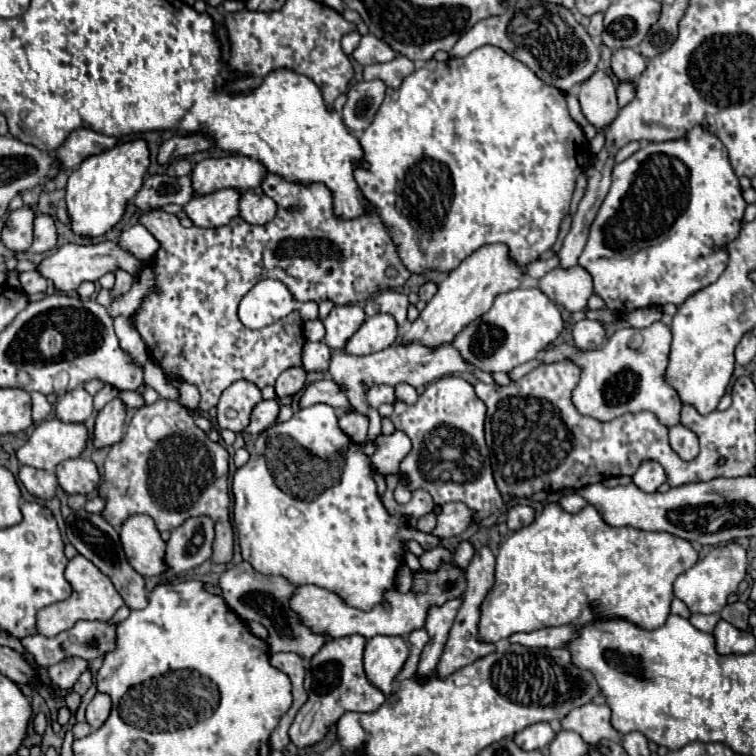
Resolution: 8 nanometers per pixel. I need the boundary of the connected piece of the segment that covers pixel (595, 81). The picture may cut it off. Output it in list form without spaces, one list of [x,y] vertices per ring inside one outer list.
[[[595,71],[579,85],[579,103],[587,121],[603,131],[619,113],[613,79],[605,71]]]

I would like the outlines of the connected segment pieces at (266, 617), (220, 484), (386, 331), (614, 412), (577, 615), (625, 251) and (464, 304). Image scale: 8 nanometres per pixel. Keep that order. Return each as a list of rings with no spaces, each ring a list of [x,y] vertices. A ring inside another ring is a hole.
[[[241,561],[239,565],[227,569],[221,575],[219,587],[223,589],[225,603],[239,617],[245,617],[247,621],[257,621],[267,629],[267,633],[269,633],[267,645],[269,645],[271,653],[291,651],[291,653],[297,653],[303,661],[309,661],[327,643],[327,635],[315,633],[311,627],[301,623],[299,615],[291,609],[291,597],[297,587],[293,583],[289,583],[285,577],[263,575],[263,573],[255,571],[249,563]]]
[[[157,399],[153,405],[145,405],[137,409],[133,415],[125,437],[115,443],[105,459],[105,475],[99,485],[97,495],[105,501],[105,509],[101,517],[109,521],[117,531],[123,525],[123,517],[131,517],[137,513],[149,515],[159,531],[173,531],[179,527],[187,517],[193,515],[209,515],[217,523],[217,539],[213,547],[213,561],[227,563],[233,557],[233,529],[229,523],[229,455],[219,445],[213,443],[193,421],[191,413],[181,407],[177,401]]]
[[[377,313],[357,329],[357,333],[349,339],[345,351],[349,351],[351,355],[369,355],[391,347],[397,337],[399,329],[393,315]]]
[[[657,321],[645,329],[619,329],[597,351],[579,351],[573,345],[553,347],[551,351],[543,353],[543,361],[559,361],[563,355],[581,365],[581,393],[571,395],[571,401],[581,415],[607,423],[625,413],[651,411],[665,427],[673,427],[679,423],[679,411],[683,405],[677,397],[677,391],[665,383],[669,347],[671,331],[667,325]]]
[[[547,503],[543,513],[529,525],[523,527],[515,533],[511,533],[503,543],[501,543],[495,563],[495,583],[489,589],[487,597],[483,599],[479,611],[479,627],[477,627],[477,637],[481,643],[497,643],[501,639],[509,639],[513,633],[531,633],[537,629],[545,629],[545,627],[561,627],[561,625],[575,625],[575,627],[585,627],[597,619],[607,621],[607,619],[625,619],[641,629],[657,629],[661,627],[661,623],[665,623],[665,619],[669,617],[669,605],[673,599],[673,581],[677,579],[677,575],[681,575],[683,571],[687,571],[689,567],[693,567],[697,563],[697,551],[693,549],[693,545],[685,539],[677,539],[673,535],[665,535],[665,533],[649,533],[649,531],[641,531],[635,527],[609,527],[603,523],[601,515],[593,509],[593,505],[587,505],[583,511],[571,515],[567,511],[563,511],[557,503]]]
[[[695,127],[693,131],[689,131],[689,135],[685,139],[669,141],[669,143],[649,143],[649,145],[643,145],[629,159],[625,159],[623,163],[617,163],[613,167],[611,189],[609,189],[605,201],[601,203],[601,207],[597,211],[597,217],[595,217],[595,221],[591,225],[589,241],[587,241],[583,253],[579,257],[579,265],[593,277],[593,293],[599,295],[605,301],[607,309],[611,309],[617,315],[625,315],[629,311],[635,311],[635,309],[641,309],[641,307],[651,307],[651,305],[655,305],[655,307],[661,307],[661,305],[667,305],[667,303],[681,305],[691,295],[695,295],[697,291],[701,291],[707,285],[715,283],[719,279],[719,275],[723,273],[723,269],[727,267],[727,253],[725,251],[713,251],[713,247],[721,247],[721,245],[733,241],[739,235],[741,217],[743,217],[745,207],[747,205],[745,205],[745,201],[741,197],[739,181],[737,181],[737,177],[735,177],[735,173],[731,169],[725,145],[715,135],[709,135],[707,131],[701,131],[701,127]]]
[[[485,245],[477,249],[473,255],[469,255],[457,269],[453,269],[439,285],[435,297],[427,303],[427,307],[421,311],[419,319],[411,323],[411,329],[403,333],[401,345],[411,345],[419,343],[429,347],[431,351],[445,345],[453,343],[453,339],[477,317],[489,311],[493,305],[493,299],[499,293],[507,293],[511,289],[519,287],[523,273],[517,263],[513,263],[507,255],[505,245]]]

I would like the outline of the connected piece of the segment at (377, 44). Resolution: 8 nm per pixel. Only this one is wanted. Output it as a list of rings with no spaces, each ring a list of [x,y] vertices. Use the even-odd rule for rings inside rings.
[[[363,35],[359,47],[353,51],[353,57],[361,65],[375,65],[375,63],[387,63],[397,57],[397,51],[387,45],[385,41],[377,39],[375,35]]]

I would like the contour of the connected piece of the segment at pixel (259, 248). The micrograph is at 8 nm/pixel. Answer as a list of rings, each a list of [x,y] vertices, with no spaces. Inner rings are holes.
[[[269,173],[261,185],[263,189],[275,189],[277,215],[265,225],[249,225],[243,219],[231,219],[227,225],[217,229],[203,227],[183,227],[177,215],[169,215],[161,209],[147,211],[139,217],[139,223],[161,243],[151,267],[155,271],[155,293],[143,297],[139,309],[131,317],[131,325],[139,331],[147,345],[149,357],[157,363],[167,377],[187,381],[195,385],[201,393],[199,411],[209,411],[217,405],[219,395],[237,379],[247,379],[259,389],[265,385],[275,385],[275,379],[291,367],[303,367],[303,319],[299,311],[289,313],[285,319],[275,321],[263,329],[247,329],[237,317],[237,305],[241,297],[261,279],[279,277],[297,301],[333,301],[335,305],[363,303],[383,289],[397,289],[409,279],[409,271],[399,261],[397,249],[373,209],[365,209],[363,215],[355,219],[341,219],[333,209],[333,193],[325,183],[293,183],[279,175]],[[387,267],[397,269],[397,277],[387,277]]]

